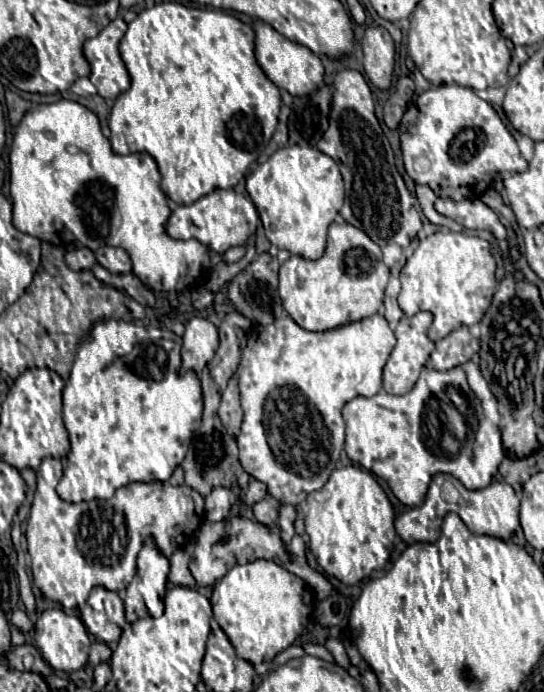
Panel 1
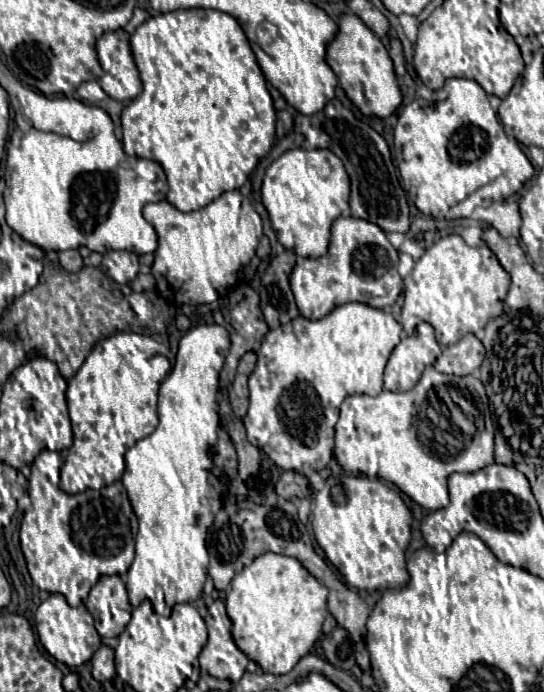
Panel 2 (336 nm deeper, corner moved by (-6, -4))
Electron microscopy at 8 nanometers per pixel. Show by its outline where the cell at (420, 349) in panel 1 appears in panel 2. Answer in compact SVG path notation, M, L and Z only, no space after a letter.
M417 335L403 337L393 349L385 367L385 389L387 391L409 391L419 381L423 369L433 365L439 355L437 345L425 345Z

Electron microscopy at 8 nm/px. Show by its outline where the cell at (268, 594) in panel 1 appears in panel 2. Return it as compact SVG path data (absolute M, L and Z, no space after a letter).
M263 553L235 575L225 599L235 645L263 671L273 675L289 673L321 635L327 613L327 593L329 591L303 569L297 559Z

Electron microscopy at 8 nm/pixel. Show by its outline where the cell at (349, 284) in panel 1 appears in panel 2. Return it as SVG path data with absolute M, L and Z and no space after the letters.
M339 217L331 225L329 253L319 259L303 259L293 267L289 277L291 291L297 297L297 307L307 319L321 319L333 307L343 303L365 303L375 309L389 307L397 301L403 281L397 273L397 251L387 241L385 233L363 219Z

